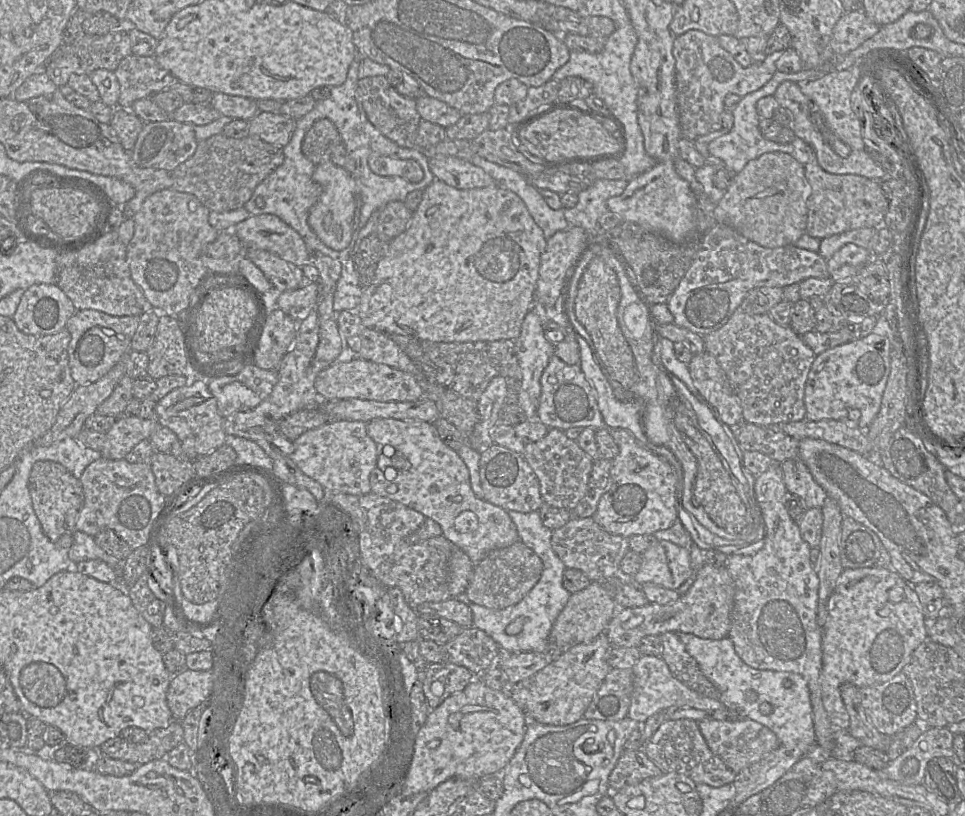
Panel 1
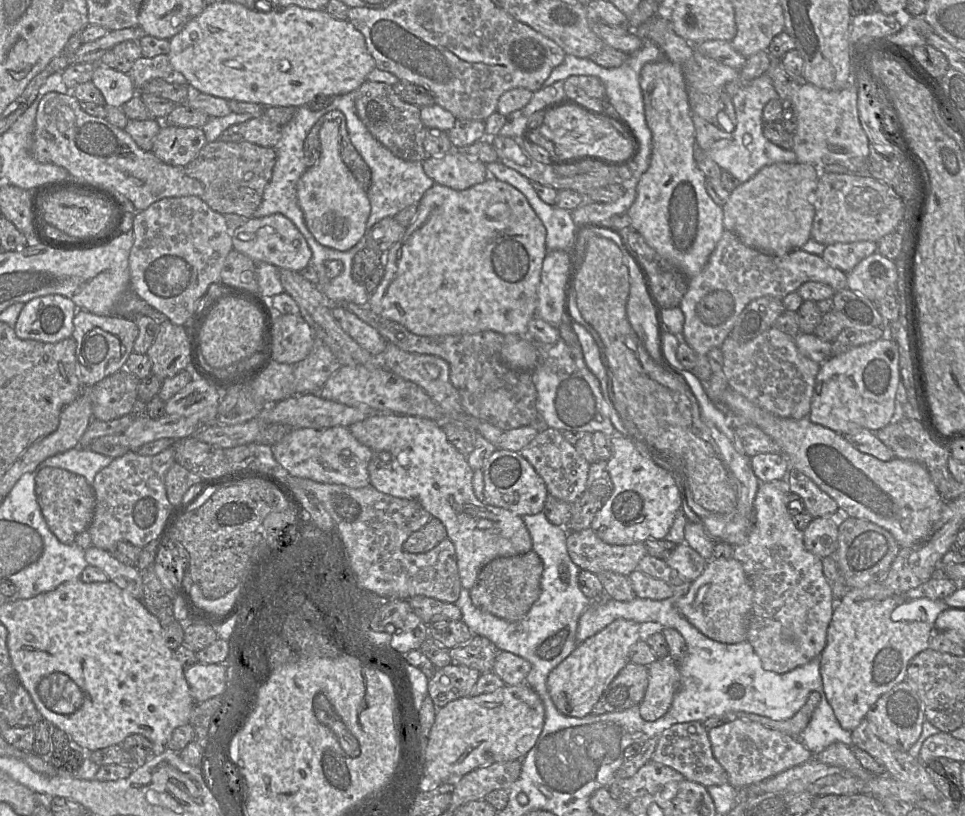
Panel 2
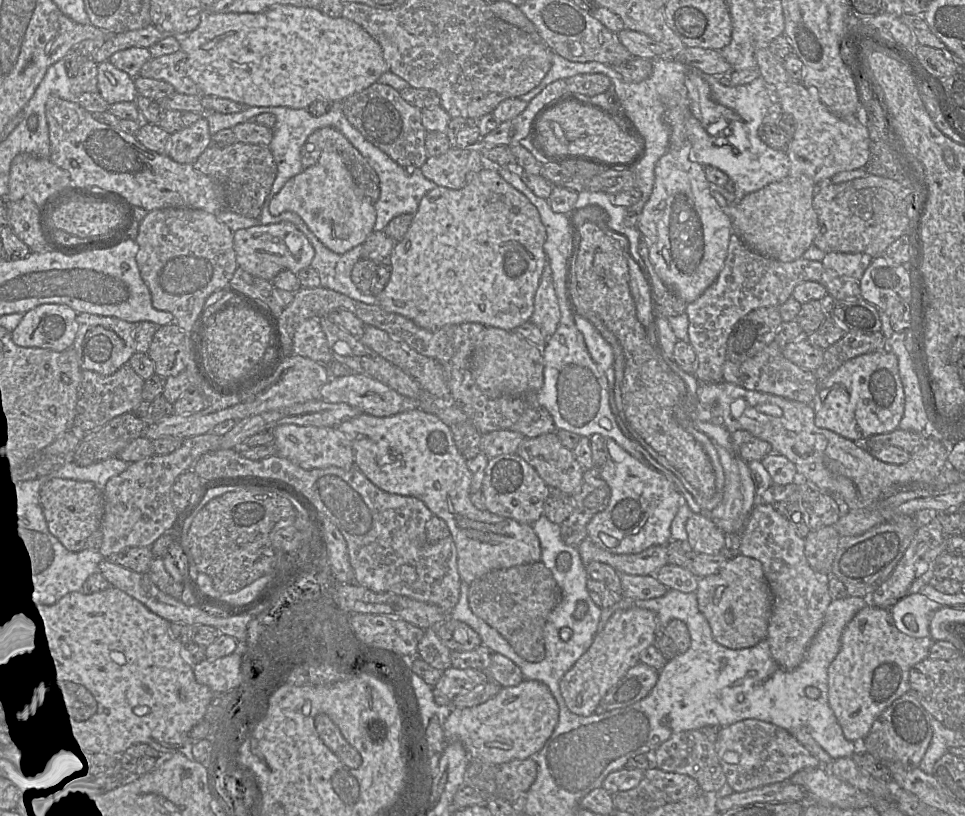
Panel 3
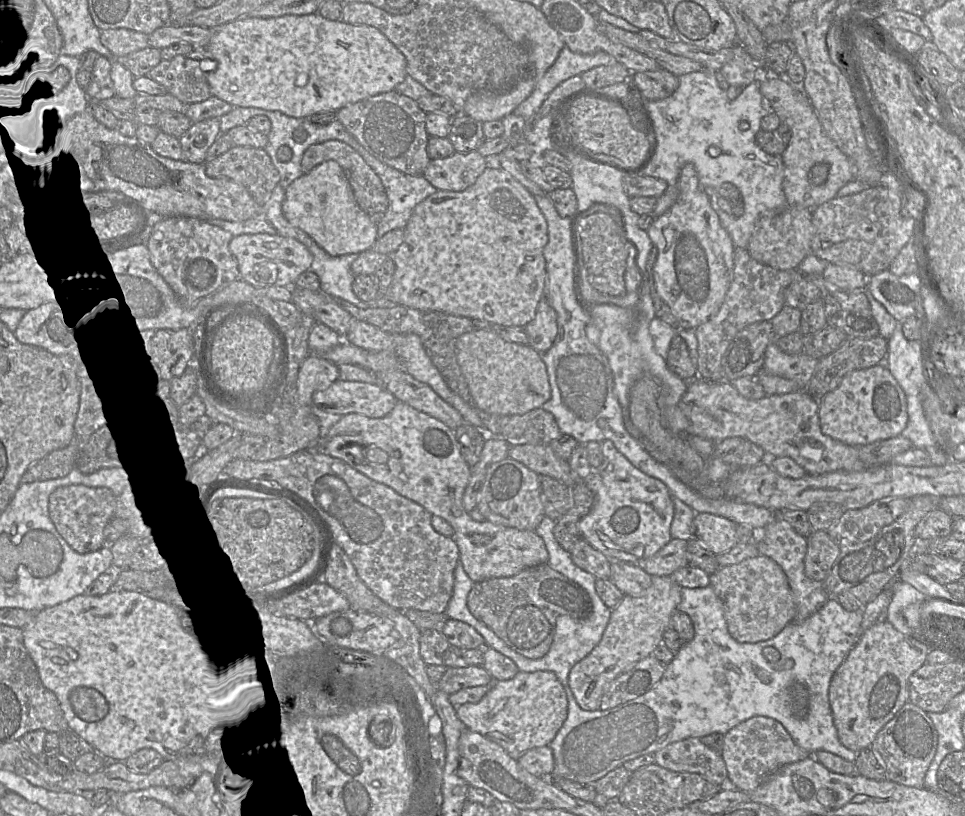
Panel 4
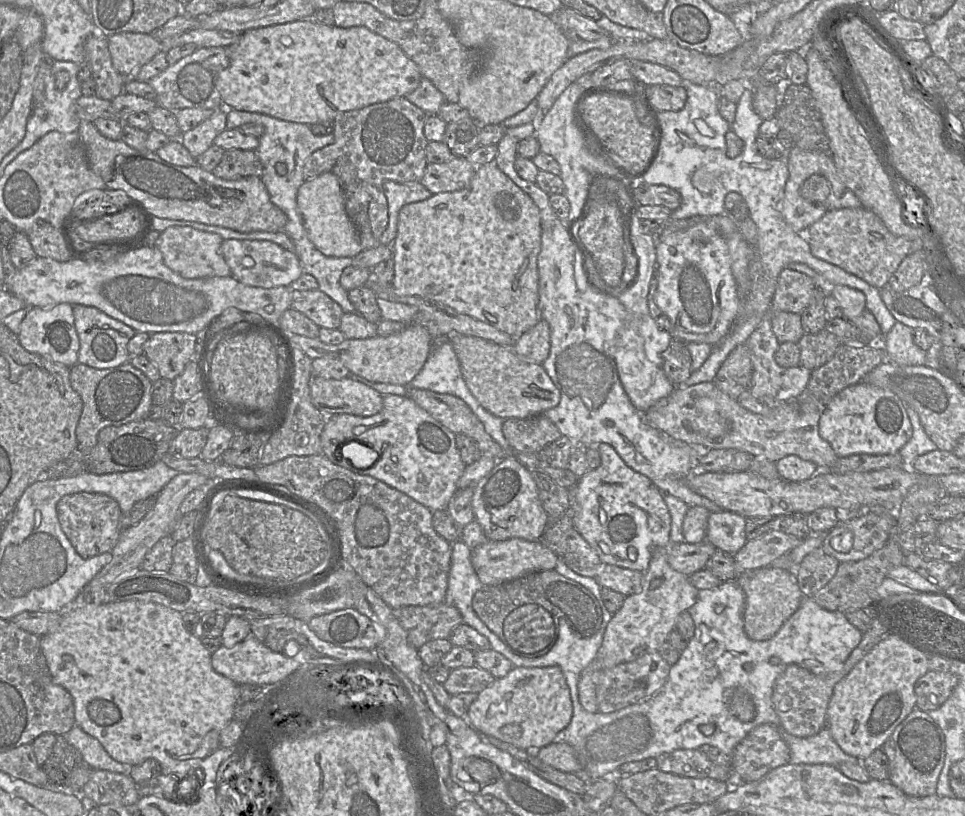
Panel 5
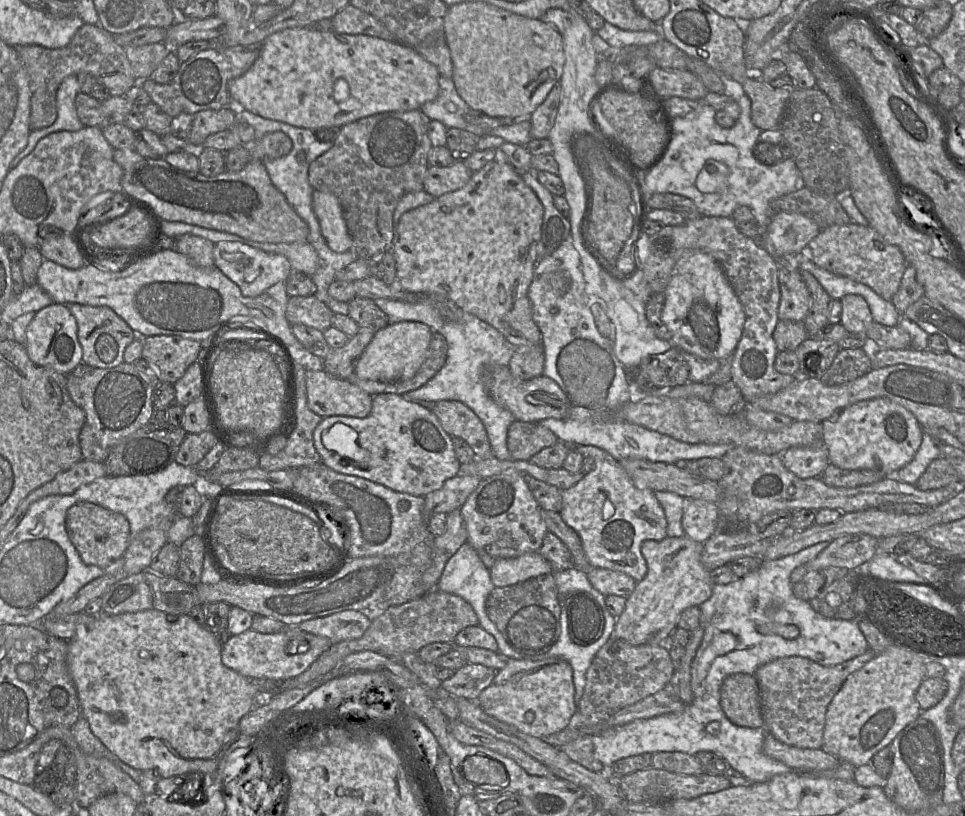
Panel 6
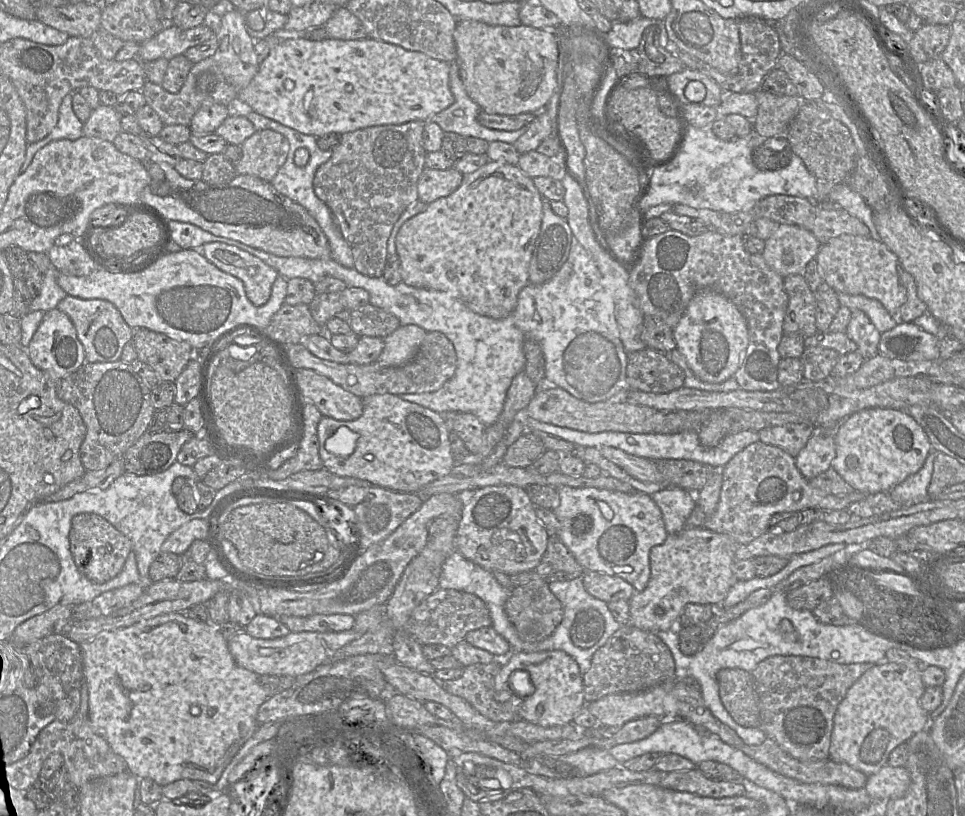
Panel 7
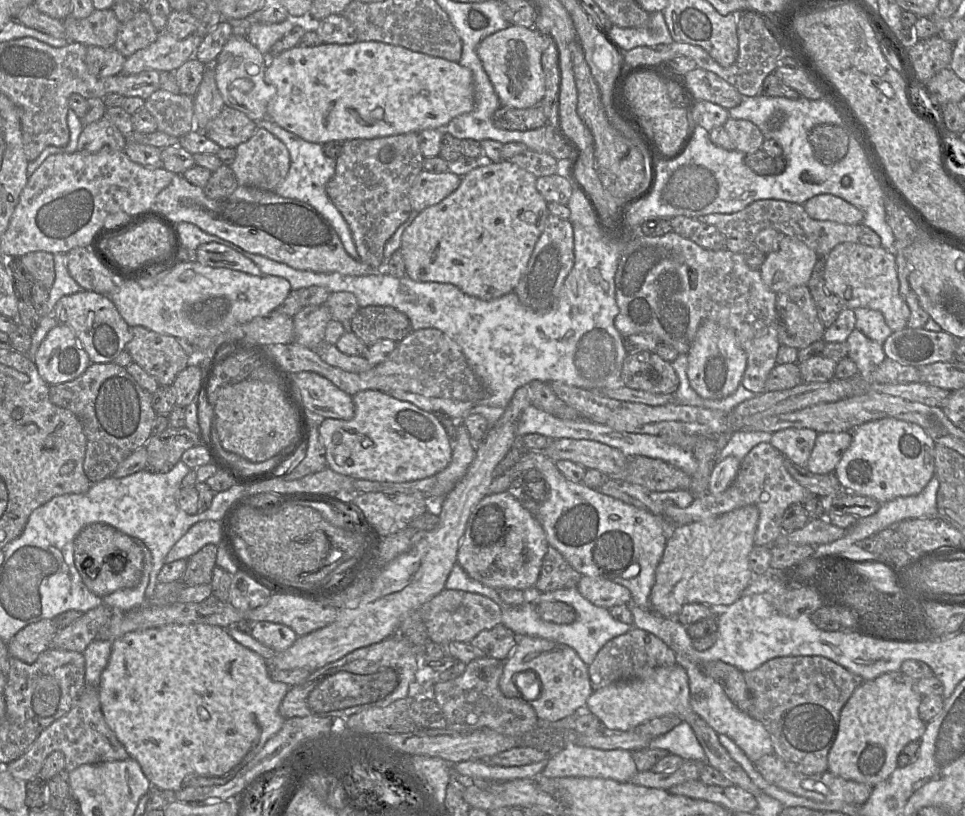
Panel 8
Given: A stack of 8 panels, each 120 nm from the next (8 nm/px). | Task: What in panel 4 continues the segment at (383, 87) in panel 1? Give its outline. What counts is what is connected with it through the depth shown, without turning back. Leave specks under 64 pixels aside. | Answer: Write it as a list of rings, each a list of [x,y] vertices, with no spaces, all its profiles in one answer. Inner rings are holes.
[[[393,90],[341,108],[336,119],[381,162],[409,175],[421,175],[431,160],[427,152],[426,115],[415,100]]]

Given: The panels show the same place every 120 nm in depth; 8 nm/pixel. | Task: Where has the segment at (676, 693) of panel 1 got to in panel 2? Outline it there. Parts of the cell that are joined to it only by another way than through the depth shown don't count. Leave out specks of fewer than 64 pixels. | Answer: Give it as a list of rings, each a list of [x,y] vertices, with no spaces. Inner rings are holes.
[[[670,657],[657,658],[647,668],[649,681],[639,710],[644,720],[656,721],[669,710],[681,676],[678,664]],[[811,692],[805,705],[794,715],[794,717],[784,721],[775,721],[764,716],[746,712],[738,712],[734,714],[733,717],[757,722],[767,728],[780,731],[794,738],[799,738],[807,727],[819,702],[820,694],[818,692]]]

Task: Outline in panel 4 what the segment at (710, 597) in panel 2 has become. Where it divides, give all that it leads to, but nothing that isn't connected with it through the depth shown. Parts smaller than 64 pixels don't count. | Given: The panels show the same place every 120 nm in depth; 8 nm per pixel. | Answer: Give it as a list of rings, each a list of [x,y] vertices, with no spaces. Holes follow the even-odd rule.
[[[763,555],[720,567],[710,575],[710,585],[724,604],[729,634],[740,643],[756,643],[777,635],[796,613],[796,605],[783,569]]]

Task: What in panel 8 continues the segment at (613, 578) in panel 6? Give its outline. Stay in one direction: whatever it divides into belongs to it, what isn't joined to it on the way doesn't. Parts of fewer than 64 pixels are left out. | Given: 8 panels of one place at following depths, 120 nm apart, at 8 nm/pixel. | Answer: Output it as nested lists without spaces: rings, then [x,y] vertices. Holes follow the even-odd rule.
[[[582,576],[577,588],[584,598],[599,607],[609,609],[616,605],[632,603],[628,588],[606,578]]]

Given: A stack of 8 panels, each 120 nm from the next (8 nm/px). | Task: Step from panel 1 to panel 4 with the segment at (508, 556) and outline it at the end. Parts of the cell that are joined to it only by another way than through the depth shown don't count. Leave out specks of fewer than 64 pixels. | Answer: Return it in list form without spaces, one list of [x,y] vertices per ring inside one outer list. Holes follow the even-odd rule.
[[[540,564],[526,568],[513,576],[491,578],[474,583],[468,594],[467,605],[471,614],[490,628],[511,649],[527,658],[540,659],[548,653],[552,645],[557,618],[568,616],[578,624],[588,625],[593,616],[589,616],[592,614],[590,604],[588,610],[585,608],[585,602],[591,603],[591,601],[587,591],[579,584],[554,570],[548,564]]]

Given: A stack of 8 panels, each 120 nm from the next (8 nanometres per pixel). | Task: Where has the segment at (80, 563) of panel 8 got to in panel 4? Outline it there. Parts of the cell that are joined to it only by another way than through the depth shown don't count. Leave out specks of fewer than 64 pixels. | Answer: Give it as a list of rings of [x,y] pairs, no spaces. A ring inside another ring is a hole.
[[[67,485],[57,488],[50,496],[48,510],[56,530],[79,554],[99,550],[105,545],[104,528],[115,516],[116,495],[106,488]]]

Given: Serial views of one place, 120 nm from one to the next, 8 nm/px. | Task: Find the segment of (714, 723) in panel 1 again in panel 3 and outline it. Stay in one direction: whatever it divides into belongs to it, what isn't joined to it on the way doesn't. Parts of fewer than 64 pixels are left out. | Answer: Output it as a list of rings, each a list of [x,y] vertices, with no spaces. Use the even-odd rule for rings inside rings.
[[[746,719],[721,727],[714,747],[726,776],[726,783],[735,792],[789,780],[801,770],[820,766],[819,760],[787,730],[760,720]]]

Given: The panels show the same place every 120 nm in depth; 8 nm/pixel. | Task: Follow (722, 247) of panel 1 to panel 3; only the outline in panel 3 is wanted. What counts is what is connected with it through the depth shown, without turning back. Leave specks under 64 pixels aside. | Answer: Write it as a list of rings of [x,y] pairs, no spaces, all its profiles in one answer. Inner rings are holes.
[[[733,232],[724,266],[717,279],[698,299],[686,306],[689,340],[697,355],[697,368],[694,373],[697,379],[706,383],[723,381],[727,342],[736,323],[755,309],[780,307],[792,296],[794,288],[806,281],[823,285],[828,294],[837,301],[861,297],[859,281],[826,269],[821,261],[801,257],[791,262],[781,262],[752,251]]]

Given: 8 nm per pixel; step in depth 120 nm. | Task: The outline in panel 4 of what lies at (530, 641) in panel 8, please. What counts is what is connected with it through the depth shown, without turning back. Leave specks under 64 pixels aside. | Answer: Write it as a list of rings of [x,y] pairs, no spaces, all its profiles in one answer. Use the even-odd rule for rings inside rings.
[[[520,671],[510,680],[495,681],[480,702],[462,704],[456,714],[467,729],[497,743],[517,760],[531,749],[550,745],[567,719],[568,701],[553,672]]]

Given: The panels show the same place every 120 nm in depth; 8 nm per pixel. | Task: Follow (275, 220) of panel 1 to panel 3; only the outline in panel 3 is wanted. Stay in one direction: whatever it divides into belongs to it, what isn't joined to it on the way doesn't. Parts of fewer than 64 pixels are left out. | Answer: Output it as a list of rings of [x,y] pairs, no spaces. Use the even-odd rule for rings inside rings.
[[[291,222],[257,225],[234,232],[234,250],[238,267],[249,274],[272,281],[282,270],[298,274],[310,266],[315,251],[306,236]]]

